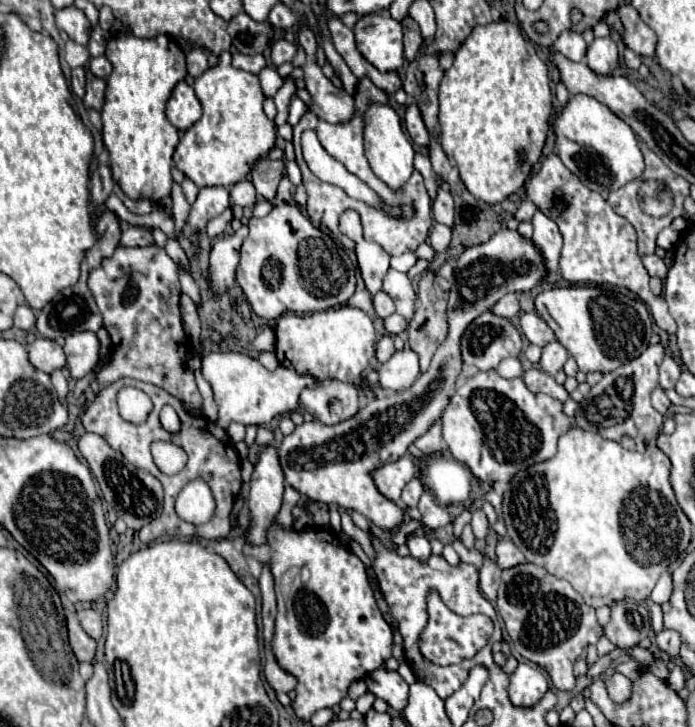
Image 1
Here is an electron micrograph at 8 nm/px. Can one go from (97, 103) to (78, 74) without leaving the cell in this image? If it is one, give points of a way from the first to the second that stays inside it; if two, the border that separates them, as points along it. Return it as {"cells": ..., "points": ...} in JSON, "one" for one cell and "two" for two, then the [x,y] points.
{"cells":"two","points":[[80,100],[85,96],[86,93],[86,73],[84,70],[85,67]]}

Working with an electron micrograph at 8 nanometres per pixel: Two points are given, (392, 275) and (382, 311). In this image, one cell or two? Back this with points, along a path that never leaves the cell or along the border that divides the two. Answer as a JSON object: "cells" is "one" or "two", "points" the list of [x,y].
{"cells":"two","points":[[382,290],[385,291],[385,293],[387,293],[387,295],[389,295],[391,299],[393,299],[396,307],[396,312]]}

